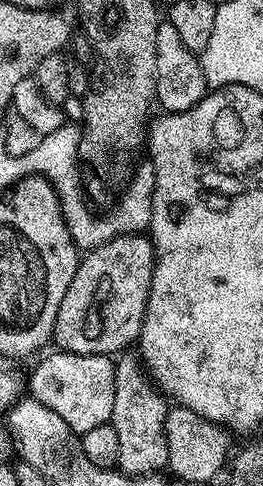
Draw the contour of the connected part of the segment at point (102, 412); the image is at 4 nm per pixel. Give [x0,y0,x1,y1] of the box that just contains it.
[29,350,115,433]

